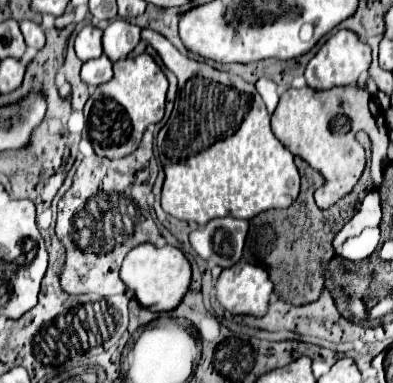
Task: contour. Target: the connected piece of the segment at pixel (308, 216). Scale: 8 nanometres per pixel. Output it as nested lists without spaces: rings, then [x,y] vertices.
[[[368,169],[362,173],[360,181],[354,185],[348,195],[344,195],[330,209],[320,209],[312,197],[312,185],[306,183],[300,189],[298,199],[286,209],[264,211],[250,219],[250,229],[244,245],[244,259],[248,263],[256,263],[270,273],[270,281],[274,283],[274,293],[292,305],[312,303],[318,299],[324,287],[324,271],[328,261],[334,257],[332,253],[332,237],[336,231],[354,215],[356,203],[364,199],[364,193],[372,189]]]

